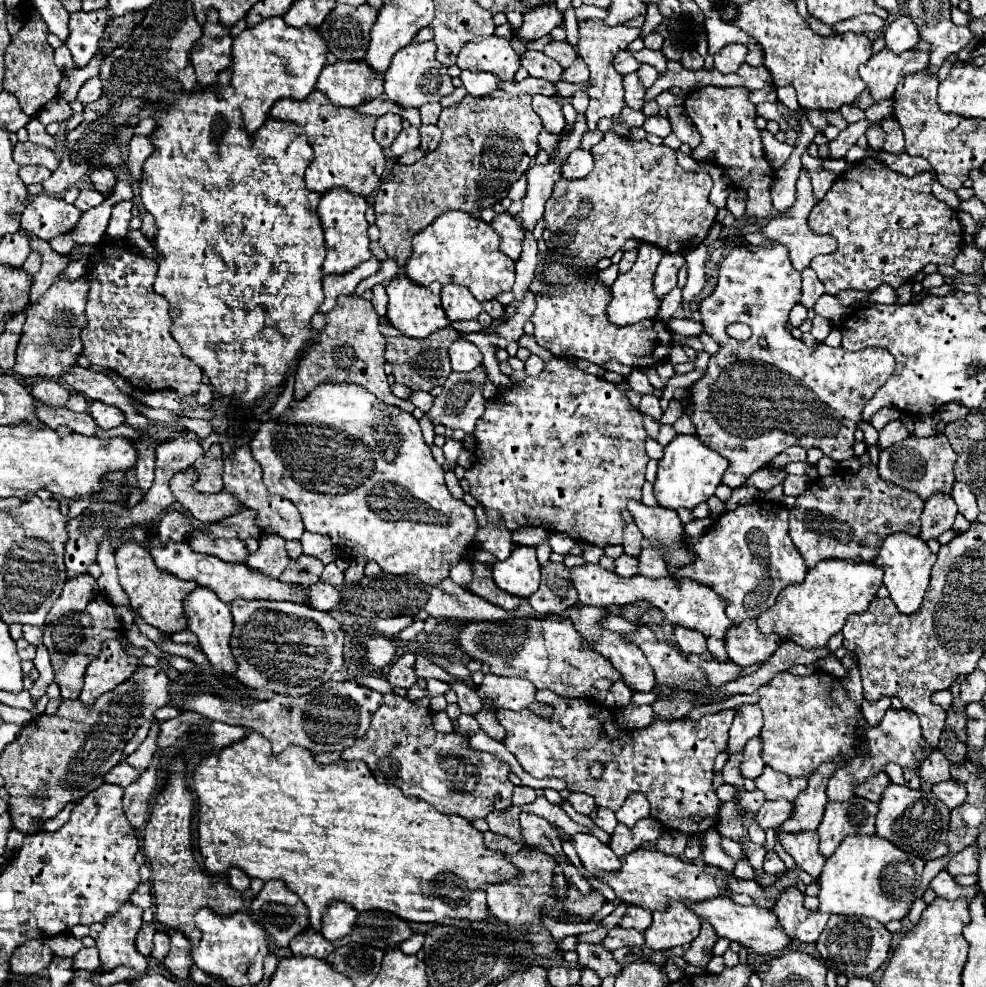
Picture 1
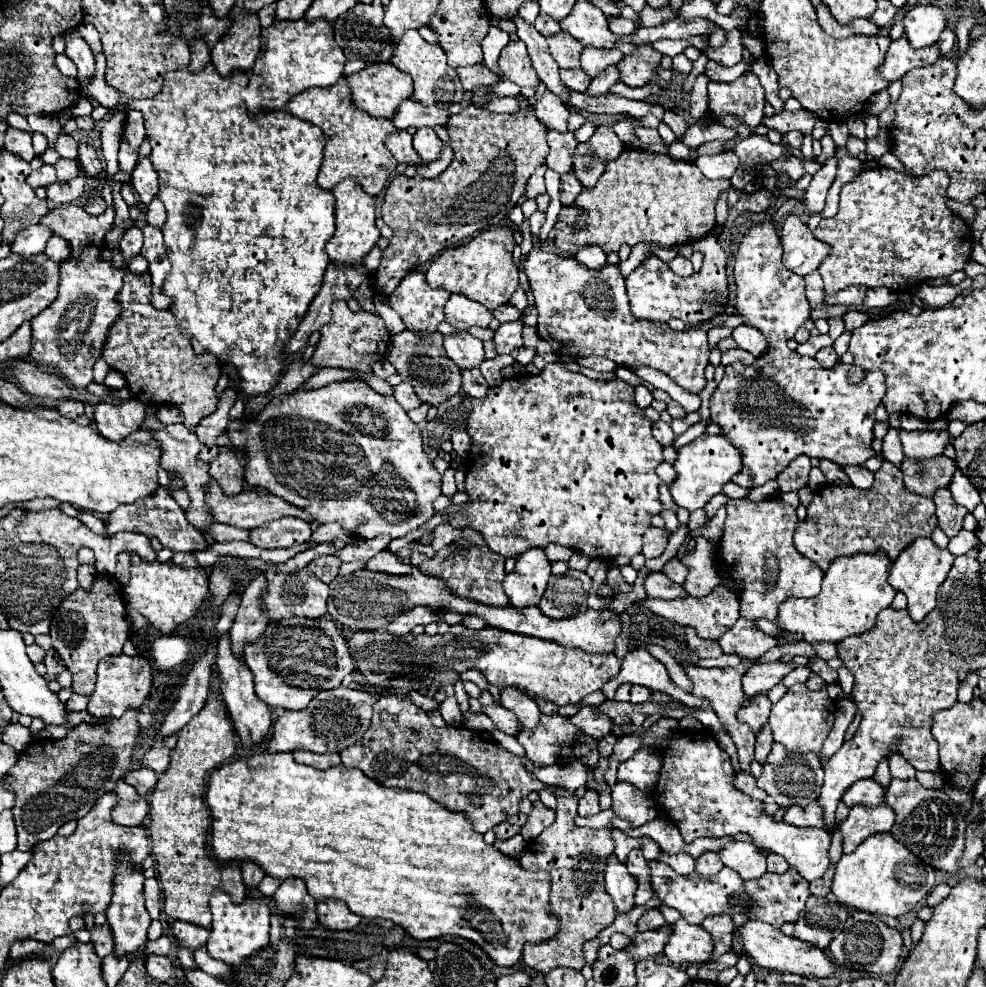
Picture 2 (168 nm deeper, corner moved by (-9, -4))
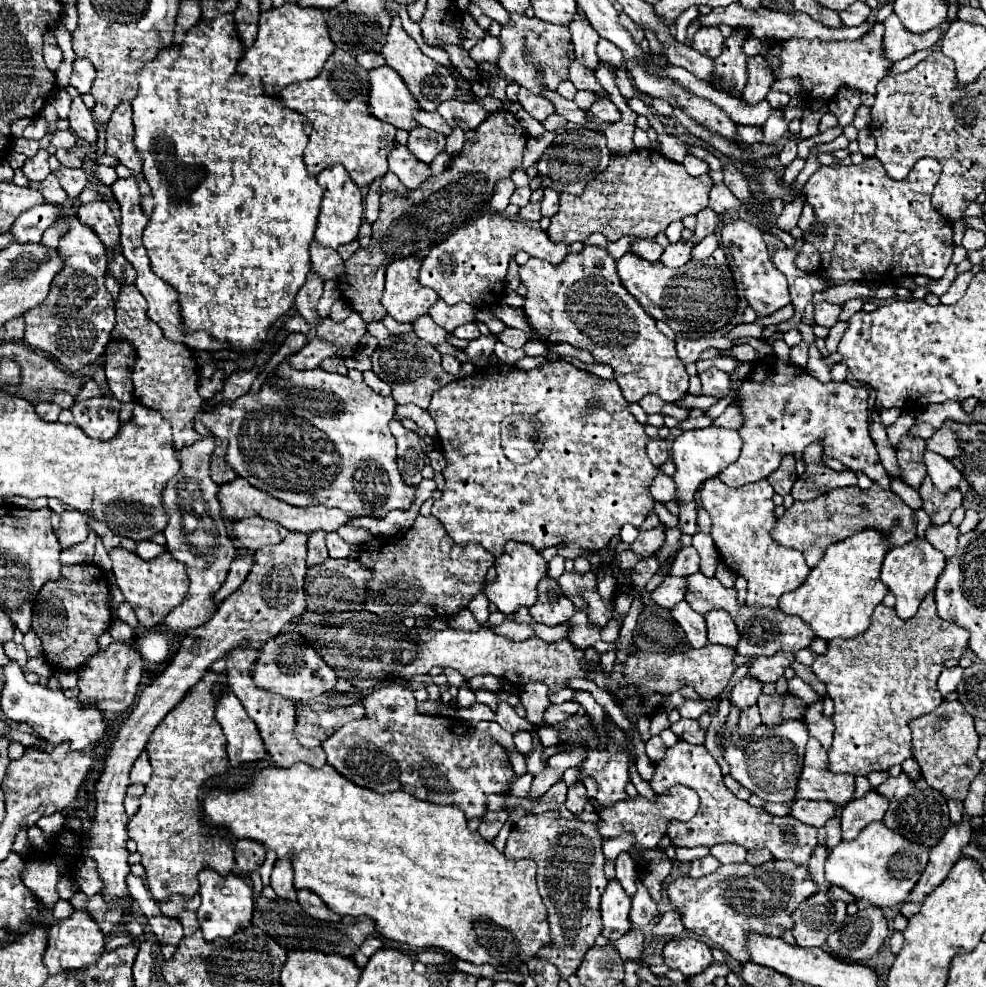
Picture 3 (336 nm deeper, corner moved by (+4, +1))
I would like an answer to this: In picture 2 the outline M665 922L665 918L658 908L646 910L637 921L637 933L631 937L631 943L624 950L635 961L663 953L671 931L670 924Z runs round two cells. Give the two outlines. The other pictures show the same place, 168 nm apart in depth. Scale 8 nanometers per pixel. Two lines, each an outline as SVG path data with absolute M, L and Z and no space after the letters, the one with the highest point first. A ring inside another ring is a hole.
M658 908L646 910L637 921L636 928L637 932L647 932L654 929L662 928L665 923L663 914L659 912Z
M670 924L662 925L662 928L650 930L647 932L637 932L631 937L629 943L624 950L635 961L644 960L663 953L666 940L670 934Z

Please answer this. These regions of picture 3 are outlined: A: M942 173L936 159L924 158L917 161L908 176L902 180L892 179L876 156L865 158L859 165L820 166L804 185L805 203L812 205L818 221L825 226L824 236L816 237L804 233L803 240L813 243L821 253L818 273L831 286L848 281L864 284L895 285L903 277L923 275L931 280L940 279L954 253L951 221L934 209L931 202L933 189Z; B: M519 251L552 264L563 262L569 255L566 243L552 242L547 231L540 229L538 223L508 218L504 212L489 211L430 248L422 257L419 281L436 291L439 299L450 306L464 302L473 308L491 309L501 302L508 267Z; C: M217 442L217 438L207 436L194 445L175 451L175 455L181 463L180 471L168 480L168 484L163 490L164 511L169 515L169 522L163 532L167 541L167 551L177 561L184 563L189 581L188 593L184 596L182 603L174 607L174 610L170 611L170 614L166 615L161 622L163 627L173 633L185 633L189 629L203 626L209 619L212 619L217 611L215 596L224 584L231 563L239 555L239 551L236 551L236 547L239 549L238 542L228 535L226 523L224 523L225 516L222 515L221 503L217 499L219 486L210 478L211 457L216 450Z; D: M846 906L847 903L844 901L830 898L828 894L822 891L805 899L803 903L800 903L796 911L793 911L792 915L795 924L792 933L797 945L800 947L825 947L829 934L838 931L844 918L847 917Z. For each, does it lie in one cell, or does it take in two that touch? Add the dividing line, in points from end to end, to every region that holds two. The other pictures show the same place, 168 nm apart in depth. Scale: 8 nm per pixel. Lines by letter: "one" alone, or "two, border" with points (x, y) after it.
A: one
B: one
C: one
D: one

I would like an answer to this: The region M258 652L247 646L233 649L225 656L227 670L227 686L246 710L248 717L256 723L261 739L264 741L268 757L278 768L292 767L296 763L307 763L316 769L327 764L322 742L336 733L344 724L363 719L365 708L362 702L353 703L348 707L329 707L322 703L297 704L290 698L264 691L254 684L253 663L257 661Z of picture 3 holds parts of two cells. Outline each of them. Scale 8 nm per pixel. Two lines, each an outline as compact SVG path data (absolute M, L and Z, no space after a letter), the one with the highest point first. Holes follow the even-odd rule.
M247 646L229 651L228 656L225 656L228 666L225 676L227 678L227 686L238 697L248 717L252 719L252 722L256 723L261 739L265 743L268 757L271 758L274 766L278 768L292 767L292 765L299 762L307 763L307 765L311 765L316 769L324 767L327 761L322 747L305 749L294 735L297 702L292 701L290 698L282 697L282 695L264 691L264 689L260 689L254 684L253 663L256 663L257 656L258 652L251 650Z
M361 701L348 707L329 707L319 702L297 704L294 735L305 749L314 749L344 724L364 716L365 708Z

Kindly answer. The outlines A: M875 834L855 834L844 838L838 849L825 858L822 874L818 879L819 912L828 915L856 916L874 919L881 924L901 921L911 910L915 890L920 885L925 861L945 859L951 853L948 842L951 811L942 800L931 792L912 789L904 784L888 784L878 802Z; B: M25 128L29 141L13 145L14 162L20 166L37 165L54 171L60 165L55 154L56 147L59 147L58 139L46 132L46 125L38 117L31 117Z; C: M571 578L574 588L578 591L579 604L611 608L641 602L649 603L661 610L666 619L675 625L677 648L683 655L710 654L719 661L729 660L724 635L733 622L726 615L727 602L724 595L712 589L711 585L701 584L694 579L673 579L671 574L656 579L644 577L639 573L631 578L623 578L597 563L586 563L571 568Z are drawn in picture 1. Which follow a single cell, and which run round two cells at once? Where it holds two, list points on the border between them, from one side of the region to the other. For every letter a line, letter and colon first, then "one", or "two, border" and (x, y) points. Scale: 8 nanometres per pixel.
A: two, border (875, 834), (890, 840), (903, 851), (908, 851), (925, 860)
B: two, border (29, 141), (37, 142), (54, 151)
C: two, border (675, 626), (681, 625), (697, 630), (704, 637), (708, 653)

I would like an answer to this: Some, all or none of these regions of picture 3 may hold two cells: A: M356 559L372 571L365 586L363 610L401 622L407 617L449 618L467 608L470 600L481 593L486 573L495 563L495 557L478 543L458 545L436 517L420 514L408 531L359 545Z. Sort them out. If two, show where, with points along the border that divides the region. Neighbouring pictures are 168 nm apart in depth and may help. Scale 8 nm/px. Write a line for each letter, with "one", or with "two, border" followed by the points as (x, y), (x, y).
A: one

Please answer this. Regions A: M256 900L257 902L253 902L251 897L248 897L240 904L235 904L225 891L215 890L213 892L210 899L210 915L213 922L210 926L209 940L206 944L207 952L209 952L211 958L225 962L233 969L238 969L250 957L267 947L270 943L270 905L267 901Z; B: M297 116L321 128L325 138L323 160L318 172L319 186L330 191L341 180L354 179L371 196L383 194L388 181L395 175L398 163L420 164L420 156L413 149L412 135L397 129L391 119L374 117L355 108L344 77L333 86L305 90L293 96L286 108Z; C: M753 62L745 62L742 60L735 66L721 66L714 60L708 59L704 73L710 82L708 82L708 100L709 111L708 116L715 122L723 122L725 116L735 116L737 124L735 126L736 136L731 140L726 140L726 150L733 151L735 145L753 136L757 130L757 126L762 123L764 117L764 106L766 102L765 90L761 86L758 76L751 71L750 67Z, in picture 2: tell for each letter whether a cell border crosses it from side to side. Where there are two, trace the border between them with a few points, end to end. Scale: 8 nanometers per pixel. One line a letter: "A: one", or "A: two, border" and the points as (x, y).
A: one
B: two, border (397, 130), (392, 131), (384, 139), (384, 145), (398, 162)
C: two, border (749, 69), (732, 81), (710, 81)

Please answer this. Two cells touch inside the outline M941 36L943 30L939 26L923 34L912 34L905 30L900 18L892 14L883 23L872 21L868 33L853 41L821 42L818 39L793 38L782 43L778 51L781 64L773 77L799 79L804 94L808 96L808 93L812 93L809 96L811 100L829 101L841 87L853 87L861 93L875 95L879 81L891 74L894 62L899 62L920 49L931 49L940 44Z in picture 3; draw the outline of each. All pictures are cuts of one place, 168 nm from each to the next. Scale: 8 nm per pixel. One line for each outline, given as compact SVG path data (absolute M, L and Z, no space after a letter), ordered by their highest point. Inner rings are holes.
M895 14L885 19L882 25L885 30L883 37L885 55L892 62L899 62L920 49L931 49L940 44L943 36L943 30L939 26L923 34L912 34L911 31L905 30L900 18Z
M874 20L868 33L853 41L821 42L818 39L803 38L785 40L778 51L781 64L778 65L773 77L775 79L799 79L802 82L804 94L808 96L808 93L812 93L809 96L811 100L829 101L841 90L841 87L853 87L861 93L875 95L879 81L889 76L894 66L894 62L885 55L884 33L882 23Z

